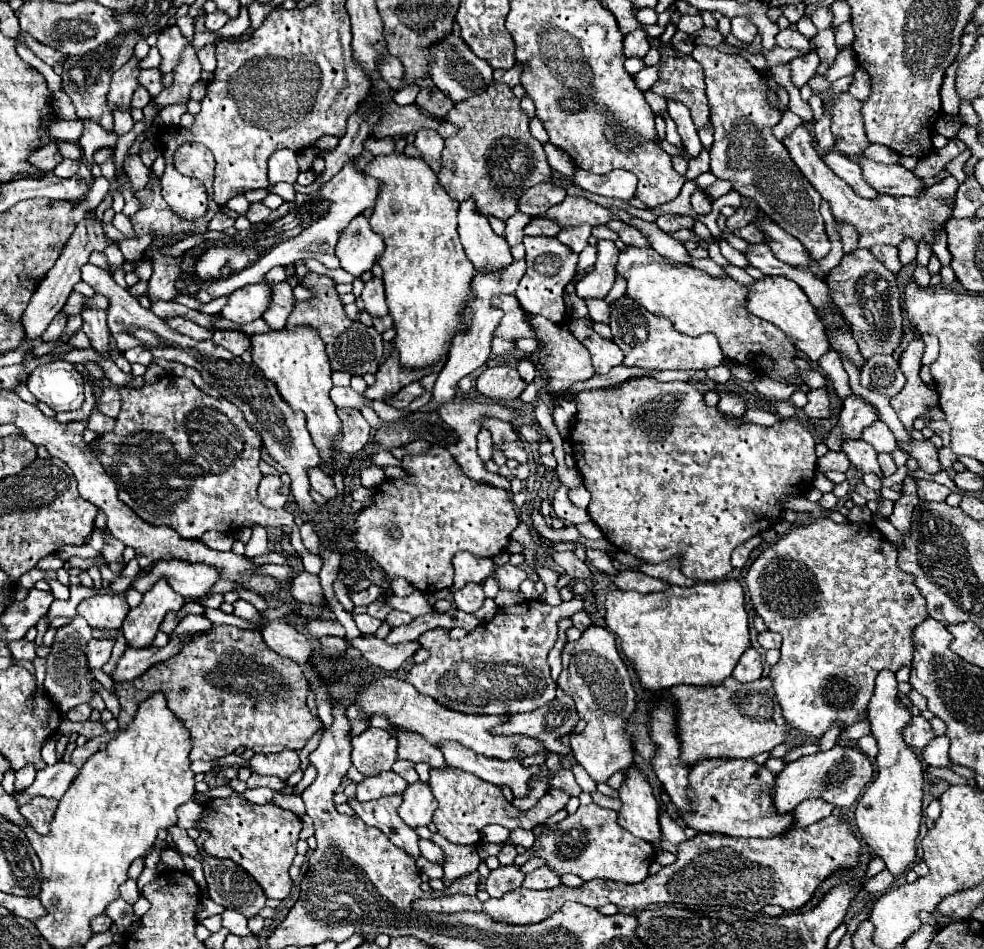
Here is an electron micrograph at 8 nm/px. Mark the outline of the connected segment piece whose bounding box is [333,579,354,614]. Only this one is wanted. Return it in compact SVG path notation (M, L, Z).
M336 579L335 582L333 583L333 588L336 598L343 605L345 610L348 610L348 612L352 614L354 604L352 603L351 599L348 596L347 587L343 584L342 581Z

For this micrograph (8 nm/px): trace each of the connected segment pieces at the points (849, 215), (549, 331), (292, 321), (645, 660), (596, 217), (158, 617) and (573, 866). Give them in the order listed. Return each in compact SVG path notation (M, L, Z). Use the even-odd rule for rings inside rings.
M798 126L792 132L792 136L788 136L784 140L784 146L788 148L792 160L796 162L800 172L806 176L806 180L818 190L822 200L826 200L830 204L832 216L838 222L850 224L850 226L854 226L858 230L858 248L870 248L874 244L898 246L902 242L902 238L906 238L906 236L914 238L916 242L920 242L920 240L932 242L932 232L930 232L932 224L942 224L944 220L950 218L952 208L944 202L944 198L954 198L956 196L958 180L954 176L948 176L948 178L936 182L934 186L926 188L926 194L920 196L920 198L878 194L874 200L866 200L866 198L856 196L854 190L822 162L818 150L814 148L814 138L808 132L808 128Z
M532 316L530 324L536 328L536 338L542 342L544 350L540 350L540 360L546 368L546 374L550 378L550 388L552 392L560 392L572 386L572 382L576 380L586 380L590 376L594 376L592 364L590 364L590 354L586 350L586 346L582 346L582 342L578 342L566 328L552 324L550 320L546 320L544 316Z
M308 272L302 284L312 288L316 294L314 294L312 300L300 302L294 308L294 312L290 314L290 318L286 322L286 330L298 328L298 326L308 326L308 328L318 330L320 338L326 344L326 354L330 358L332 370L344 370L344 372L350 372L350 374L366 374L366 372L374 374L378 370L378 366L382 362L382 354L384 354L382 352L382 336L380 336L380 332L376 332L374 326L366 328L360 322L352 322L344 314L342 304L338 300L338 292L334 290L336 282L330 280L328 276Z
M722 580L722 582L698 582L696 586L690 586L690 588L682 588L682 586L670 586L668 592L662 592L662 594L638 594L638 592L622 592L622 590L614 590L614 592L608 592L606 596L606 624L608 624L608 630L614 632L618 638L620 638L620 646L622 646L622 652L624 656L628 658L628 662L632 664L638 680L640 680L640 686L644 690L650 690L650 692L658 692L658 690L664 690L664 688L670 688L670 686L676 686L676 684L690 684L690 686L718 686L722 684L734 670L734 666L738 664L742 652L750 646L750 632L748 632L748 614L744 610L744 592L742 592L742 586L736 582L736 580Z
M566 196L560 204L550 206L544 214L532 216L532 220L538 220L538 218L550 218L552 222L558 222L560 228L566 228L566 226L584 224L584 222L598 226L598 224L610 222L614 216L610 210L606 210L606 208L586 200L586 198Z
M158 580L150 592L144 594L142 602L128 612L122 624L122 634L132 648L148 648L160 628L164 614L170 608L180 610L186 600L176 594L166 580Z
M596 804L580 806L574 814L554 824L534 842L536 856L544 858L550 868L558 874L576 874L582 880L614 880L636 884L648 876L648 866L656 854L648 842L634 838L628 830L618 824L616 812Z

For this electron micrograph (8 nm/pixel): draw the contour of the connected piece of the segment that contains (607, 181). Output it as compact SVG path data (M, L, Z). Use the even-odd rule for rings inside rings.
M574 168L572 182L582 190L588 190L600 196L630 200L634 198L638 180L632 172L626 172L626 170L612 170L608 176L596 176L582 168Z

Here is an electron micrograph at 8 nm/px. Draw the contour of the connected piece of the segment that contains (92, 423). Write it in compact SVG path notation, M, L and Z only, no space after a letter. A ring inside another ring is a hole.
M94 406L92 412L90 412L90 416L88 416L86 428L88 428L88 430L94 430L96 436L104 436L104 434L108 434L108 432L114 428L114 418L106 418L106 416Z

